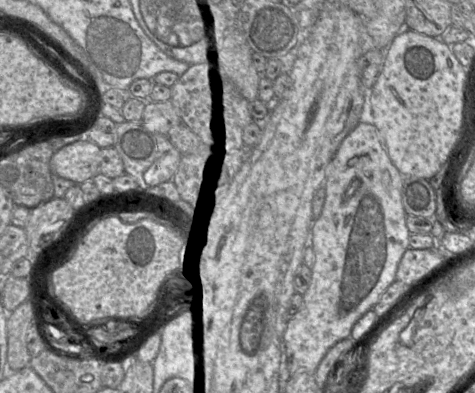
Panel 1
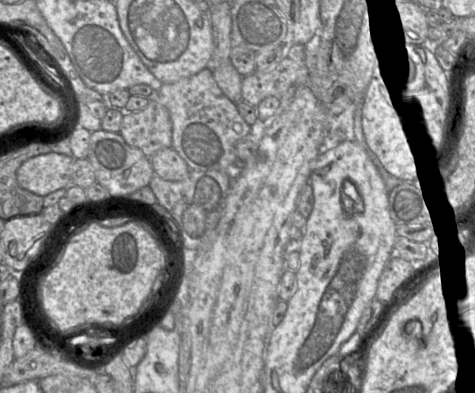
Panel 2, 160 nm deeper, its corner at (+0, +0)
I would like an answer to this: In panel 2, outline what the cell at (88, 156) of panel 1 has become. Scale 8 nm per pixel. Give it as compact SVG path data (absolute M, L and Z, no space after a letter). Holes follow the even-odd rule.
M56 152L41 154L24 161L17 170L19 185L39 196L46 196L72 184L72 155Z

